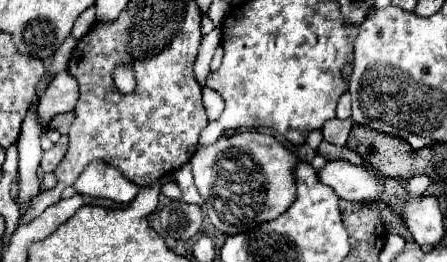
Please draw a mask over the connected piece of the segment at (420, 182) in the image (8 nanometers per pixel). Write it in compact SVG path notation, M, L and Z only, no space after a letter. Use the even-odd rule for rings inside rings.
M415 176L415 178L407 180L407 186L405 186L407 196L409 196L409 198L421 196L421 194L427 190L429 184L431 184L431 178L427 178L427 176Z

